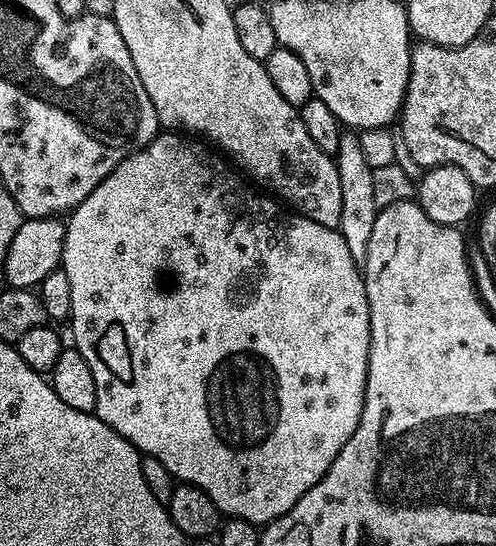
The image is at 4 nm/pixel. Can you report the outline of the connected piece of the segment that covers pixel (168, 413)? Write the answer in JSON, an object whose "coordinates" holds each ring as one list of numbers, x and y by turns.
{"coordinates":[[177,132,158,133,157,137,148,146,135,151,130,158,120,162,111,172,111,176,103,179,99,184,99,188,95,192,91,192,91,196,81,202,76,210,68,215,65,227,65,247,63,248,60,269,65,270,67,280,71,280,72,345,83,356,83,360,87,360,87,364,91,364,91,372,95,376,95,388,97,389,95,413,97,417,109,425,111,430,116,432,118,438,126,438,132,446,136,446,141,451,142,455,159,460,159,464,163,464,163,468,167,468,167,472,171,472,178,483,194,486,203,492,207,492,207,496,211,496,215,508,219,508,222,515,229,518,242,518,245,522,251,522,254,526,261,528,268,523,274,522,277,518,282,518,306,492,311,488,315,488,315,484,321,482,323,475,329,471,333,461,339,456,341,450,349,443,353,433,357,430,357,425,363,416,365,408,365,389,369,379,369,335,372,332,369,300,365,291,365,279,359,269,359,263,352,258,351,250,344,242,344,236,341,234,340,229,332,230,315,220,306,218,304,214,298,214,292,209,286,208,276,197,262,192,256,185,246,181,224,157,214,153,204,141,189,138,180,138]]}

